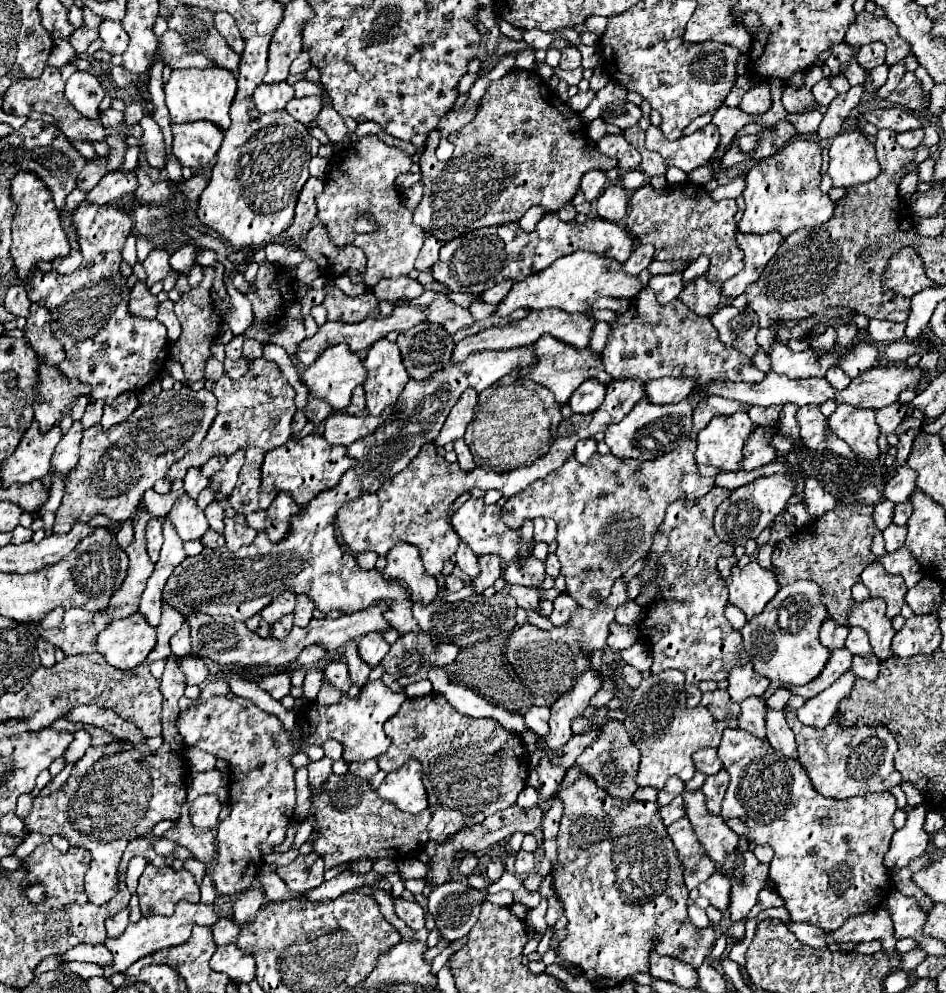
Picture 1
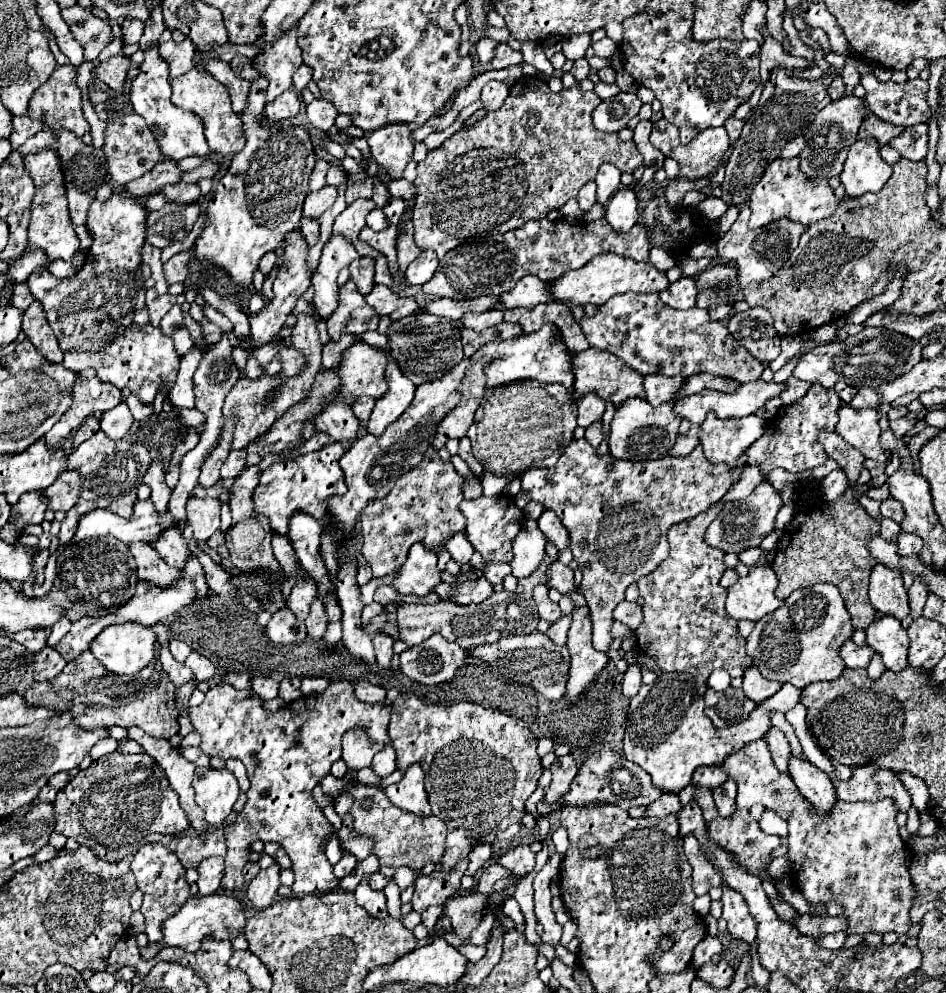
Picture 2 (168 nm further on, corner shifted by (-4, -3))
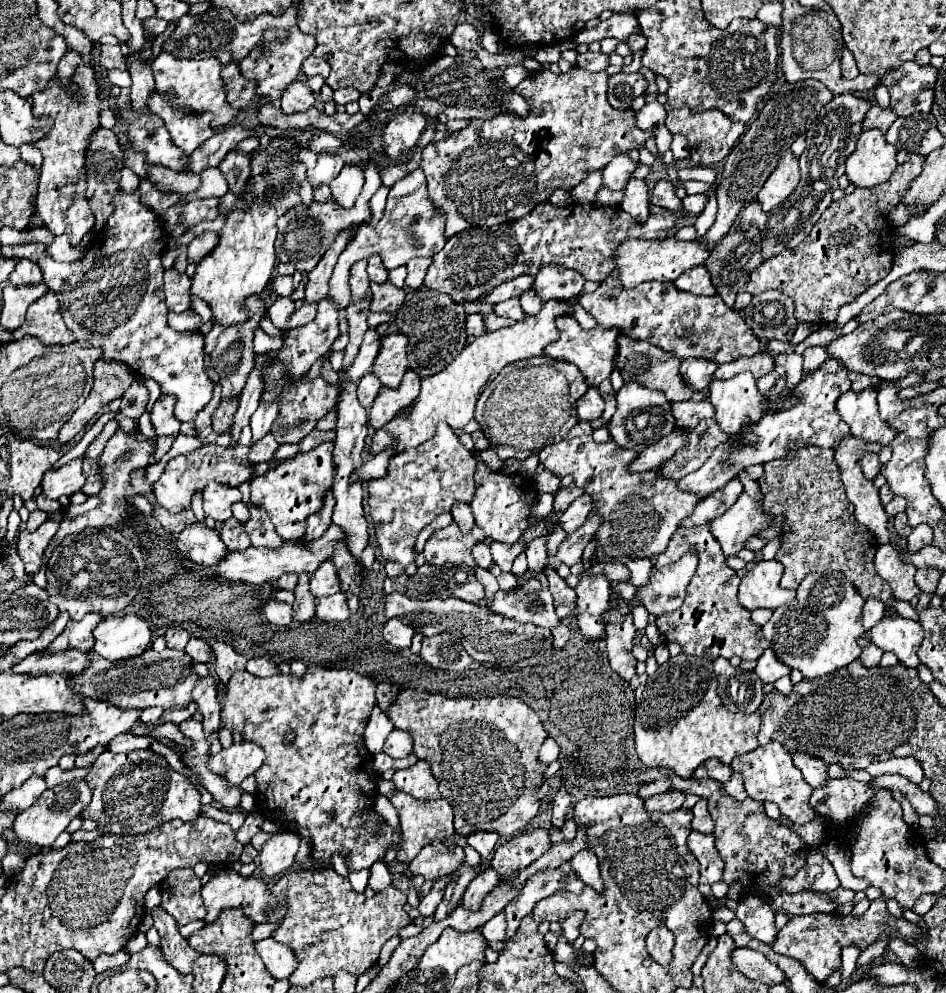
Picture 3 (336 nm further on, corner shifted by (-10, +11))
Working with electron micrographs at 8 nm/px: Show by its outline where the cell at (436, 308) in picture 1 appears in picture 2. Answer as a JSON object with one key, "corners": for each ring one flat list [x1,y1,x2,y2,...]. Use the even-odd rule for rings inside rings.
{"corners":[[484,311,484,313,466,313,460,323,462,327,470,327,474,331,482,331,502,321,502,311]]}

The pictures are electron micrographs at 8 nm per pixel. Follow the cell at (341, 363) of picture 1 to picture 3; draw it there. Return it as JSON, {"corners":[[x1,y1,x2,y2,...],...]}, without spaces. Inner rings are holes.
{"corners":[[392,333,382,339,382,349,372,365,372,371,382,381,382,385,398,387,402,383,402,377,410,367,406,359,406,347,408,337,402,333]]}

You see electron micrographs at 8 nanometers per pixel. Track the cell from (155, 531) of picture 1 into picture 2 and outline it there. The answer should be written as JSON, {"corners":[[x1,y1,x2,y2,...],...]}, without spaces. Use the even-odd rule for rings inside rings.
{"corners":[[178,529,162,531,158,535,158,539,152,543,152,547,158,551,158,555,164,559,166,565,176,567,176,569,184,569,184,561,188,557,190,549]]}

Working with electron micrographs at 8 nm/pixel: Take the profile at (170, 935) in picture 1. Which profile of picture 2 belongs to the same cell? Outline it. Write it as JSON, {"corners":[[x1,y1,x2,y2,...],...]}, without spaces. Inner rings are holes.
{"corners":[[214,893,208,897,200,897,200,899,190,897,182,905,180,913,172,915,170,919,166,919,162,923,164,939,156,941,156,943,148,943,148,945,180,947,184,951,196,951,200,947,202,939,208,935,212,935,214,939,234,939,236,935,240,935,244,931,244,923,246,923,246,917,244,917,242,905,234,897,226,897,224,893]]}

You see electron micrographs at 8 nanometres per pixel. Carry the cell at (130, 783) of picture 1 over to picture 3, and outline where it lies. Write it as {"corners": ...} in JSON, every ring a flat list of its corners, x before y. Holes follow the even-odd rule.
{"corners":[[150,749,130,753,104,751,92,765,86,781,92,787,92,801,82,817,94,819,104,833,138,835,164,821,194,821,200,815,200,793,196,787,188,777,176,773,164,757]]}

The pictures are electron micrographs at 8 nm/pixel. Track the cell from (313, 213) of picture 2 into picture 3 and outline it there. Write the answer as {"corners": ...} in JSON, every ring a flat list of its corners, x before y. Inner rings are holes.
{"corners":[[344,165,340,175,330,183,330,189,332,189,332,195,334,199,350,209,356,201,356,197,360,195,362,191,362,185,364,185,364,173,358,165]]}

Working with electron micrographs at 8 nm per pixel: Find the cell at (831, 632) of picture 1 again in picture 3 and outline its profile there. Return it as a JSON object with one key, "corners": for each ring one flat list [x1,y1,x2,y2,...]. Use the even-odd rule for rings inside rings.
{"corners":[[860,639,860,645,862,645,862,655,860,655,860,661,864,667,876,667,880,665,880,659,884,655,884,651,880,647,876,647,874,643,866,641,866,639]]}

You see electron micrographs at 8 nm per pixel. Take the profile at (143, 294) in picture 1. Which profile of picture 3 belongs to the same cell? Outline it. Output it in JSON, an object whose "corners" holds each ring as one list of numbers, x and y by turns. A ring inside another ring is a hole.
{"corners":[[176,269,164,273,164,293,170,311,182,313,190,309,190,285,192,279,186,273,176,273]]}

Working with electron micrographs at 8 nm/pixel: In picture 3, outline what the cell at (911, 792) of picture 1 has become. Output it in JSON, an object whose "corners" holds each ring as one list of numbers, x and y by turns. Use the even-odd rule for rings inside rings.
{"corners":[[906,757,906,759,888,759,888,761,876,761,866,769,870,775,880,777,880,775,902,775,912,783,920,783,924,779,922,767,916,759]]}

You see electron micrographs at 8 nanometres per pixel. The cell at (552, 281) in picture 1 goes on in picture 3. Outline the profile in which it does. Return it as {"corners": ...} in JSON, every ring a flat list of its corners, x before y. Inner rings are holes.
{"corners":[[674,237,654,239,654,241,638,241,628,239,616,249,616,269,620,273,622,285,632,289,644,281,676,281,684,271,704,265,710,255,710,247,704,241,678,241]]}

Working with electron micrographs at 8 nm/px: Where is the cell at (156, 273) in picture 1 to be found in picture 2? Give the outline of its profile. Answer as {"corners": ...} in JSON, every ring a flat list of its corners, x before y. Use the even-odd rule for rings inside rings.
{"corners":[[190,251,186,253,178,253,174,257,170,257,166,263,164,263,164,277,166,281,172,285,172,283,182,283,188,275,188,259,190,259]]}

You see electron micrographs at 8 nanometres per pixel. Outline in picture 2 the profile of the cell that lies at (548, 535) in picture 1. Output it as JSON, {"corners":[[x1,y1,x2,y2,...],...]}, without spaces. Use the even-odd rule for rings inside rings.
{"corners":[[544,511,538,519,538,527,544,533,544,537,548,541,552,541,556,545,556,549,566,549,568,547,568,531,564,529,564,525,556,519,556,513,552,511]]}

